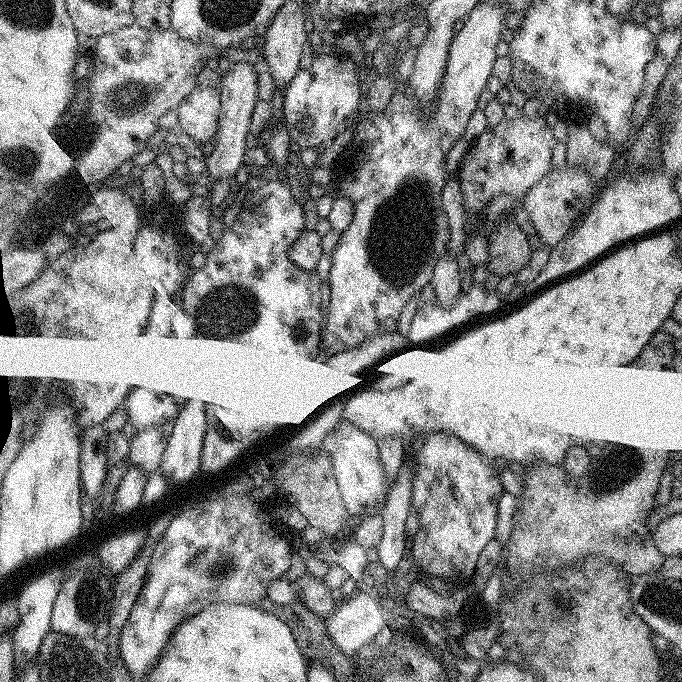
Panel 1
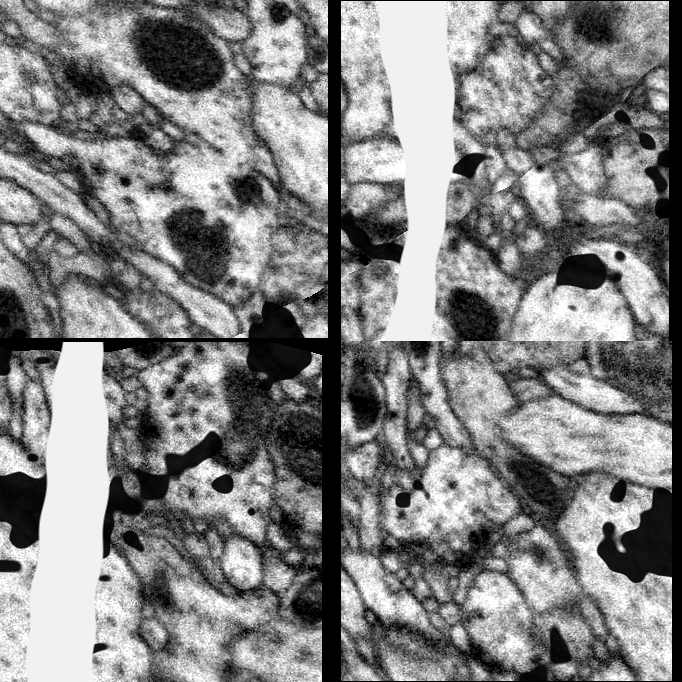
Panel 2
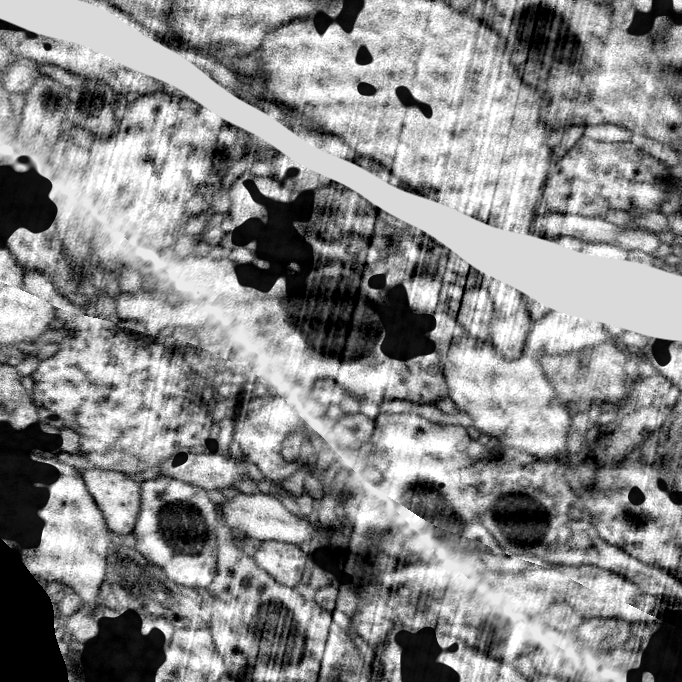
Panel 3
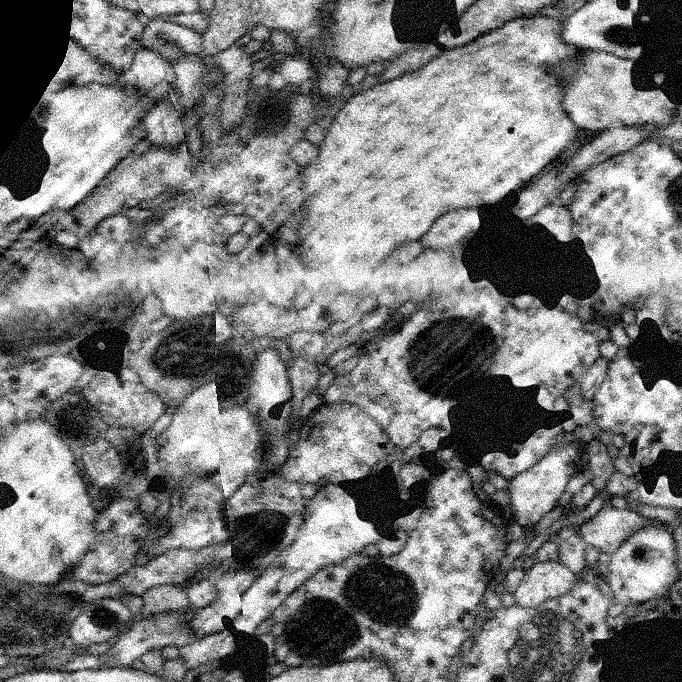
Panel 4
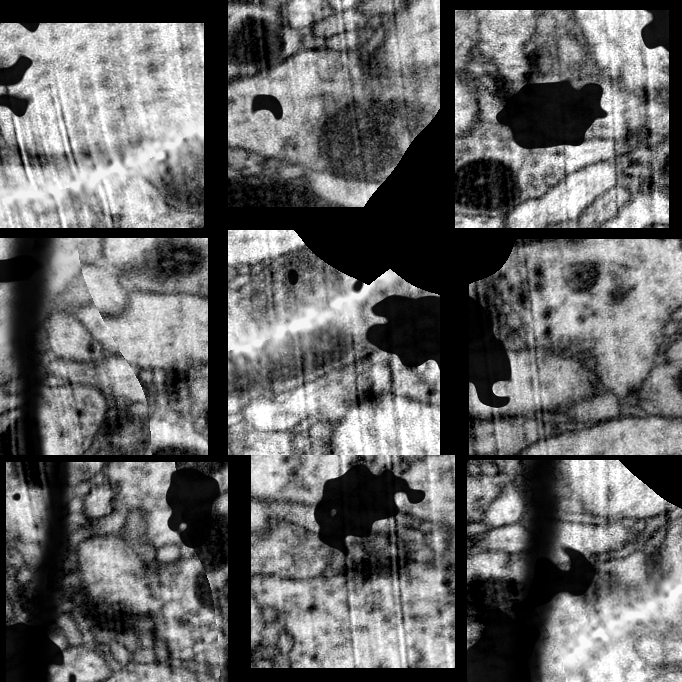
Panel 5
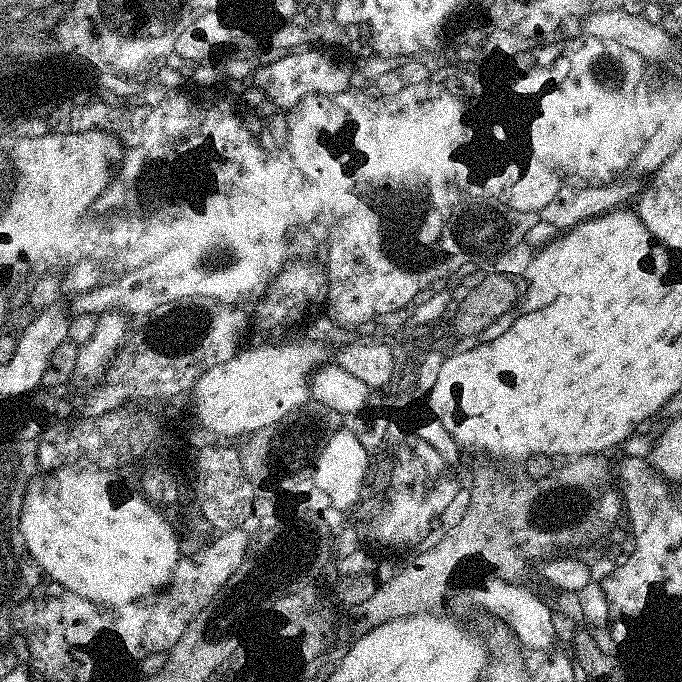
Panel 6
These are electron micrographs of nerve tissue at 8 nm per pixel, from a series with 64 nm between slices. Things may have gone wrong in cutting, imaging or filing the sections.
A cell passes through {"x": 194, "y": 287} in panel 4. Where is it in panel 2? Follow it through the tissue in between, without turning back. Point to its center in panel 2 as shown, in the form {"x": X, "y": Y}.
{"x": 386, "y": 160}

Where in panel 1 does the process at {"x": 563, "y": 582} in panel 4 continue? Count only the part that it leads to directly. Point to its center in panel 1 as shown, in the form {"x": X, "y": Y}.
{"x": 197, "y": 115}

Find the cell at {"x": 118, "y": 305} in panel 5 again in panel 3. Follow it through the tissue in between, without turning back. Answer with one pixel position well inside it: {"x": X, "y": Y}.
{"x": 404, "y": 79}

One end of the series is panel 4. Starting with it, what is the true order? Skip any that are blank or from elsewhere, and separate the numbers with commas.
4, 6, 5, 3, 1, 2

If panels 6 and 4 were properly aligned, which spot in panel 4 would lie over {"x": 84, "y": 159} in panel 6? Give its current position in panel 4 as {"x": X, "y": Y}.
{"x": 380, "y": 679}

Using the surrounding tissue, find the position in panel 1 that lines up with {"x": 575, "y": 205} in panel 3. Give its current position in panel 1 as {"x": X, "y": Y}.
{"x": 435, "y": 462}

